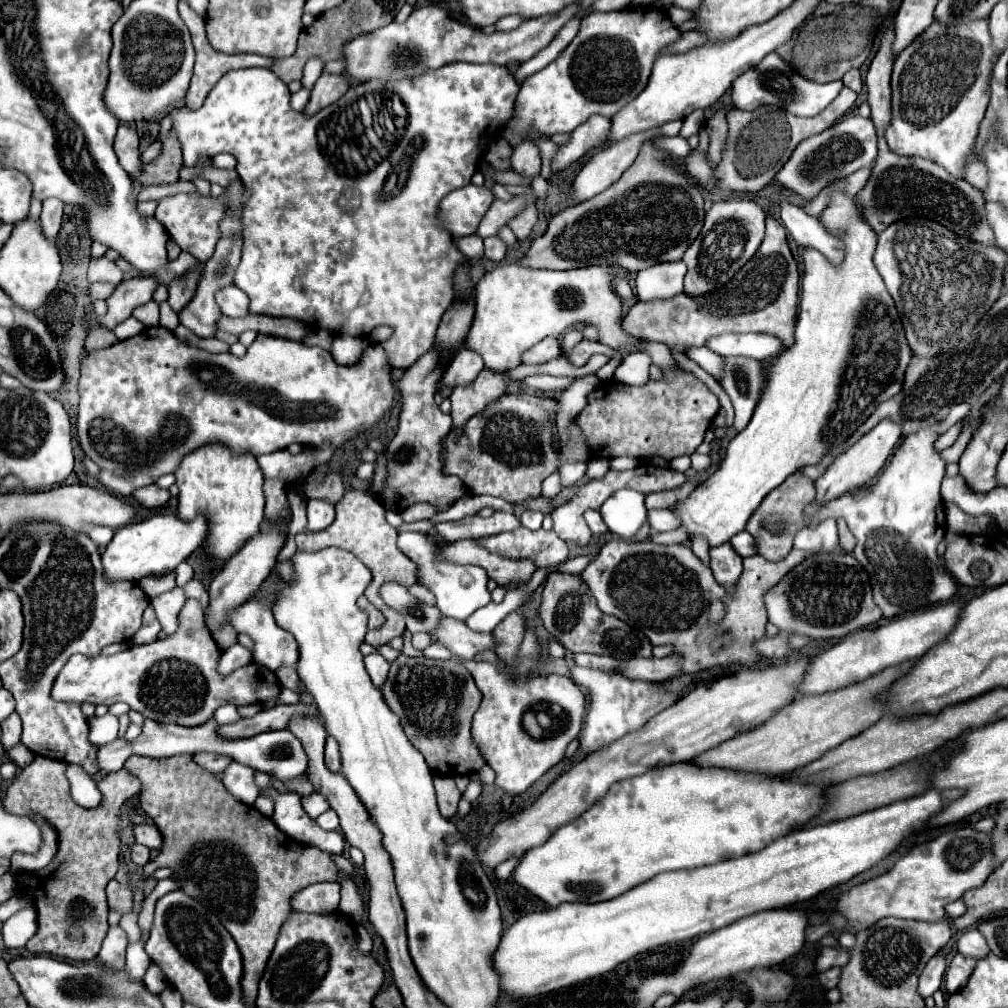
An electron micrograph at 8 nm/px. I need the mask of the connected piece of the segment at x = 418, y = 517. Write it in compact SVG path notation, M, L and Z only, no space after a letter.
M416 503L412 505L410 509L404 511L404 521L406 523L412 523L412 521L422 521L422 519L430 519L432 515L436 515L436 507L434 505L428 505L428 503Z

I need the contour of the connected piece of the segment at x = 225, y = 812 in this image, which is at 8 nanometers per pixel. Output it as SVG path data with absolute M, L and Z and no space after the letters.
M130 755L124 767L128 773L140 779L142 783L140 807L148 817L154 819L156 825L160 825L160 831L164 835L164 845L160 849L160 855L144 867L144 877L148 879L150 873L154 873L160 867L174 869L172 877L180 881L182 885L180 889L186 891L190 897L198 899L204 907L208 907L220 917L222 925L230 931L230 935L234 937L242 953L244 975L240 985L244 991L242 993L244 1003L256 1007L258 981L262 979L266 961L274 949L274 941L280 933L280 927L292 911L290 895L302 891L308 885L322 883L322 881L340 883L342 873L338 871L330 853L290 839L272 823L272 819L264 817L254 807L242 805L242 801L234 799L226 791L222 781L218 781L210 771L204 771L200 765L192 761L192 755L176 755L164 759Z

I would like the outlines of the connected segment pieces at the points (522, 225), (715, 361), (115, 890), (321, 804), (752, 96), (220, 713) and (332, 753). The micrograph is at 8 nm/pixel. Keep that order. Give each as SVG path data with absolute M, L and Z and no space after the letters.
M532 201L530 205L524 207L522 213L518 213L516 217L512 217L508 221L508 227L514 231L514 235L518 237L518 241L524 241L530 235L530 231L532 231L532 227L534 227L536 221L538 221L538 211L536 211L536 205Z
M698 347L698 349L690 349L688 353L690 359L694 359L704 371L708 371L718 383L722 379L722 363L724 363L724 357L720 357L718 353L706 349L706 347Z
M110 881L106 887L106 893L108 893L108 907L112 911L118 911L120 915L126 915L132 911L134 893L128 885L122 885L118 881Z
M312 793L310 797L302 797L302 805L306 807L306 813L310 817L318 817L320 813L324 813L326 809L330 809L326 797L322 797L320 793Z
M770 53L764 57L764 61L760 61L760 65L756 65L754 69L748 69L744 75L740 75L732 83L732 101L734 101L734 107L744 111L754 111L754 109L760 109L762 105L774 105L798 117L814 117L836 99L842 87L844 87L842 81L830 81L830 83L810 81L802 77L798 71L794 71L784 59L780 59L778 53Z
M226 703L226 705L222 705L222 707L220 707L220 709L214 713L214 719L218 721L218 725L238 721L238 719L240 719L238 707L236 707L236 705L232 705L232 703Z
M334 737L326 739L326 767L332 771L340 771L340 751L338 751L338 743Z

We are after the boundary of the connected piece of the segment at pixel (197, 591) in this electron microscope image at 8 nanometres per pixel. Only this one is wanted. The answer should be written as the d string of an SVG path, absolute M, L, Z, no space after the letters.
M193 578L191 580L191 595L187 595L187 598L194 598L198 600L198 603L204 607L204 611L208 609L208 591L204 589L204 585L202 585L202 581L200 579Z

